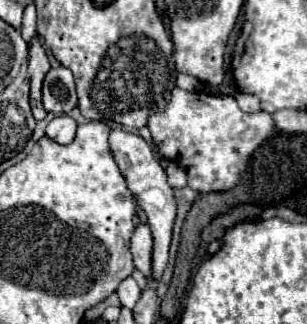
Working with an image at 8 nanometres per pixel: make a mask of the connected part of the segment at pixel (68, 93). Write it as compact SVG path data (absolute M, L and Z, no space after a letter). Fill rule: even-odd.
M65 66L51 68L43 80L43 106L53 114L69 114L77 106L73 74Z

